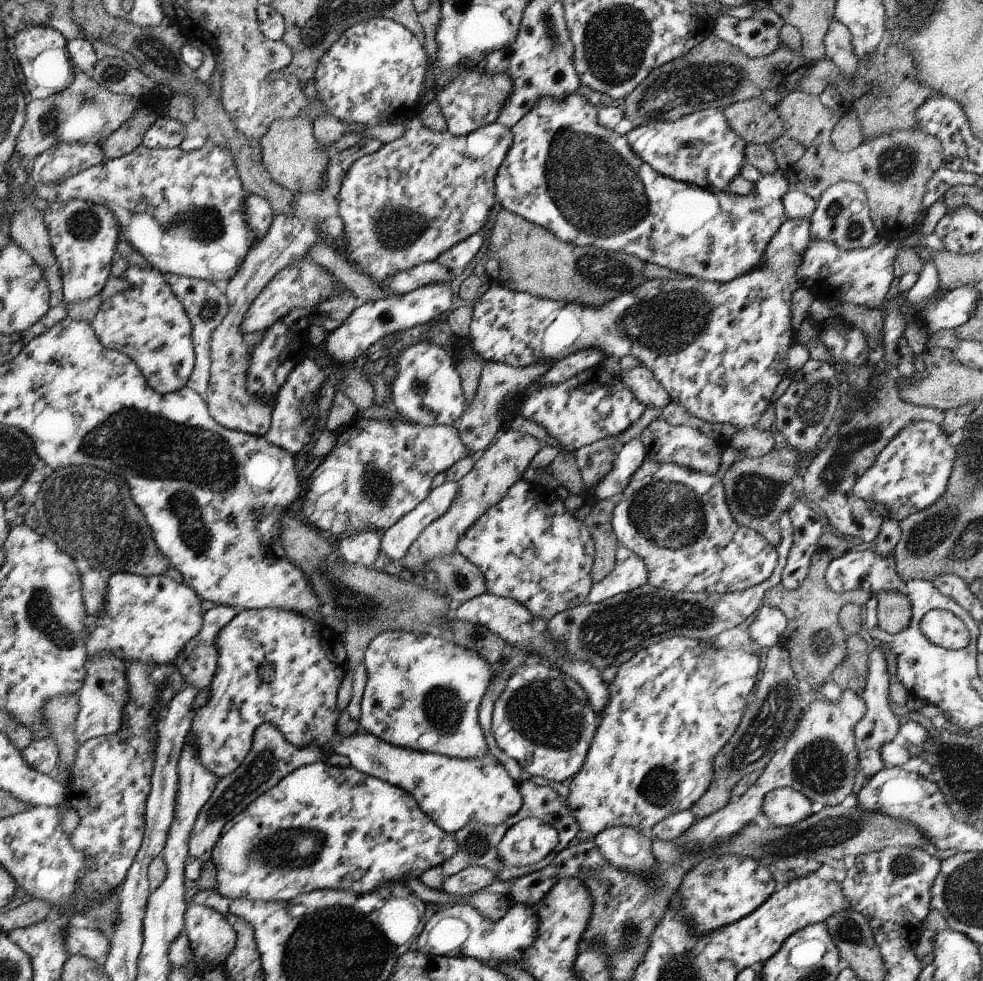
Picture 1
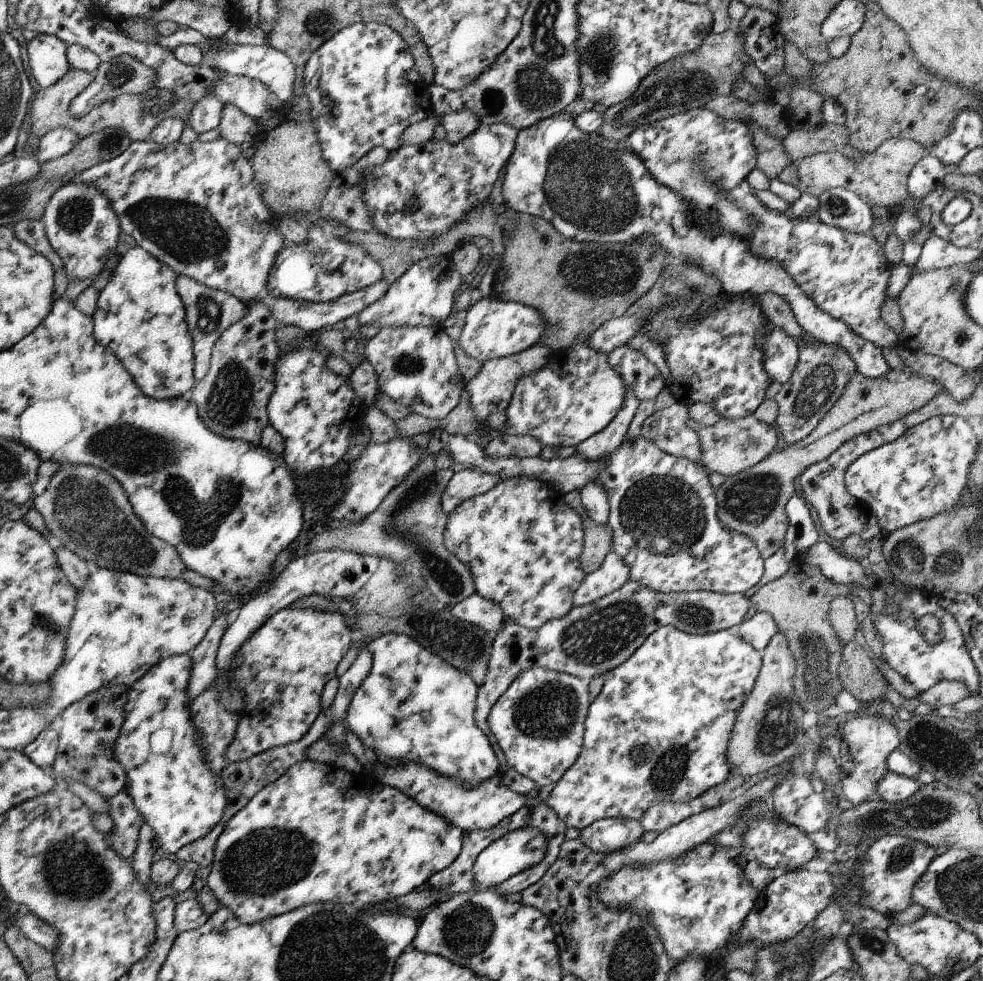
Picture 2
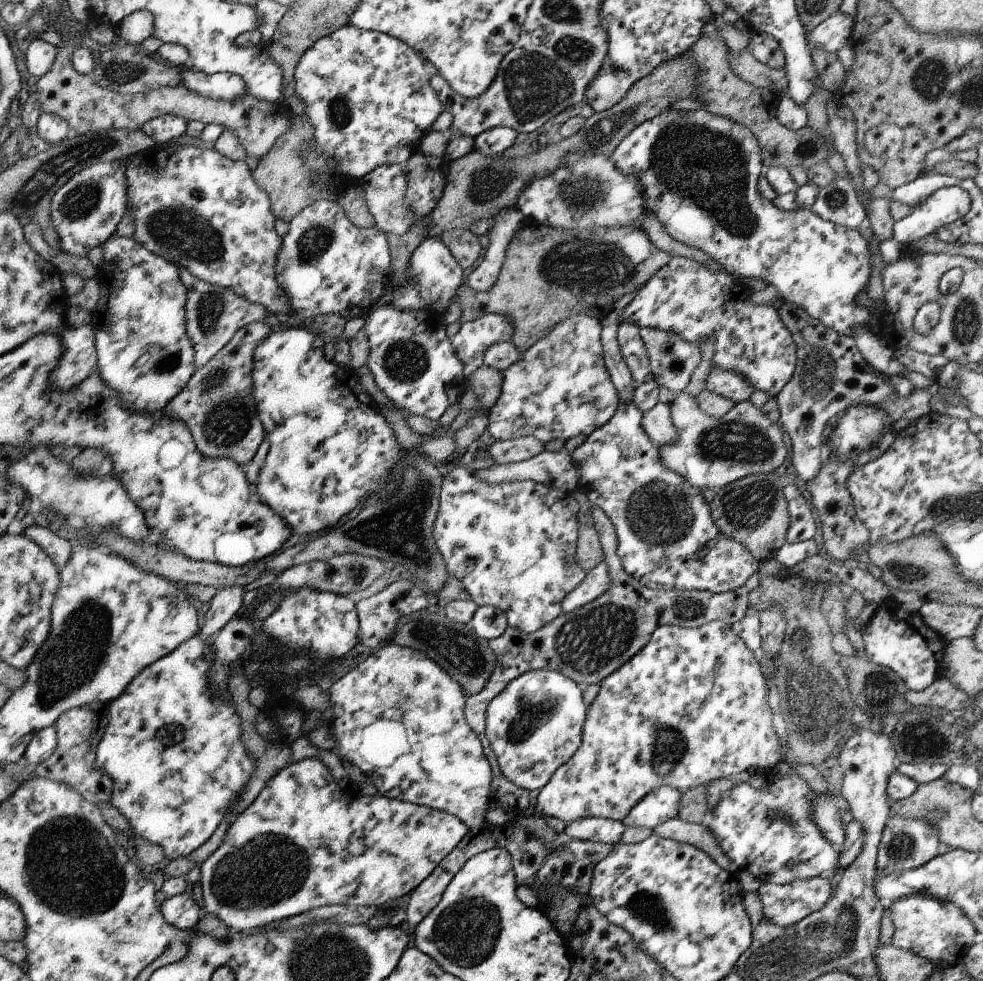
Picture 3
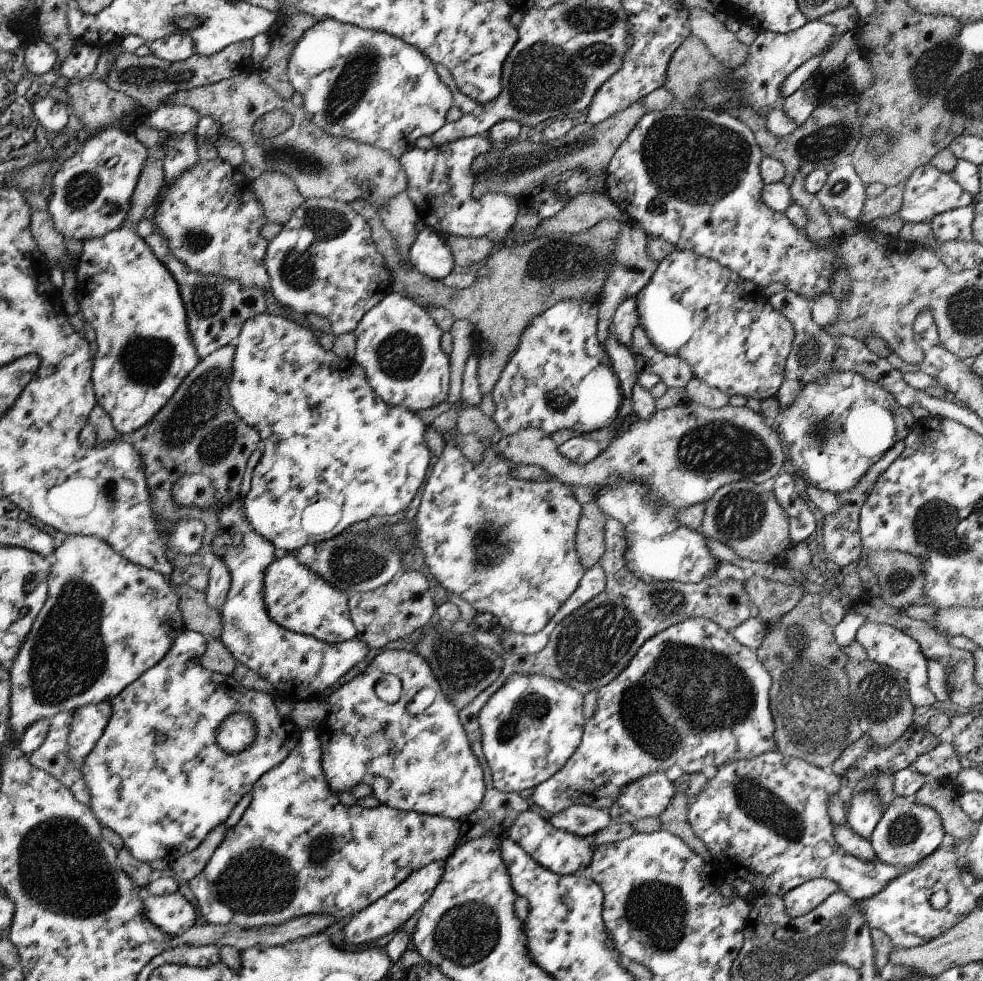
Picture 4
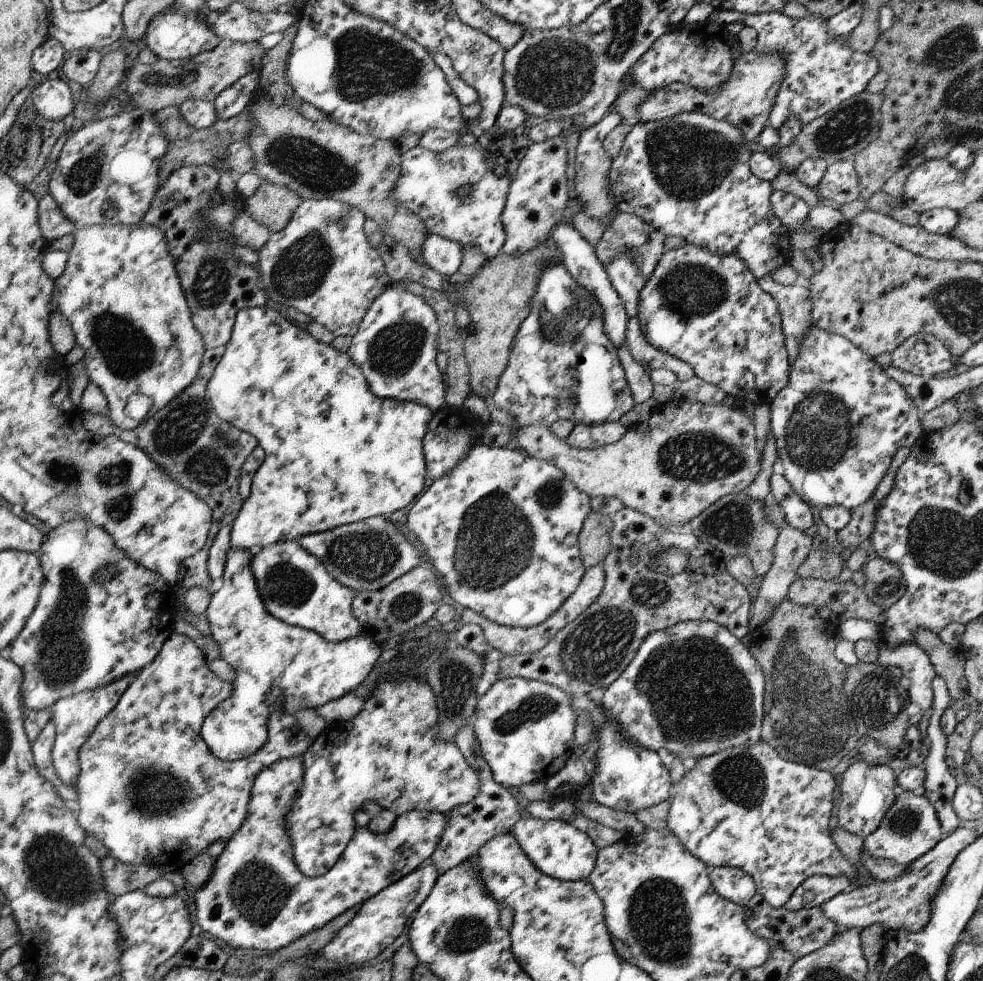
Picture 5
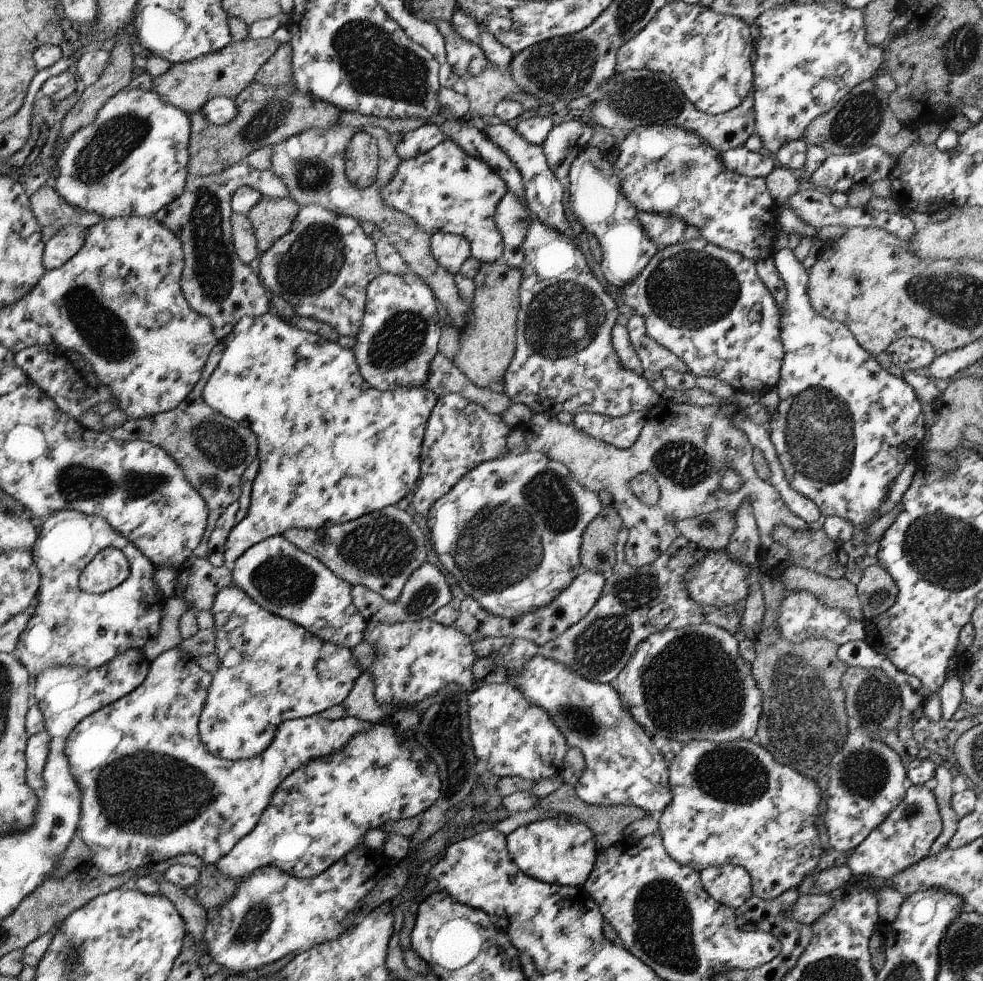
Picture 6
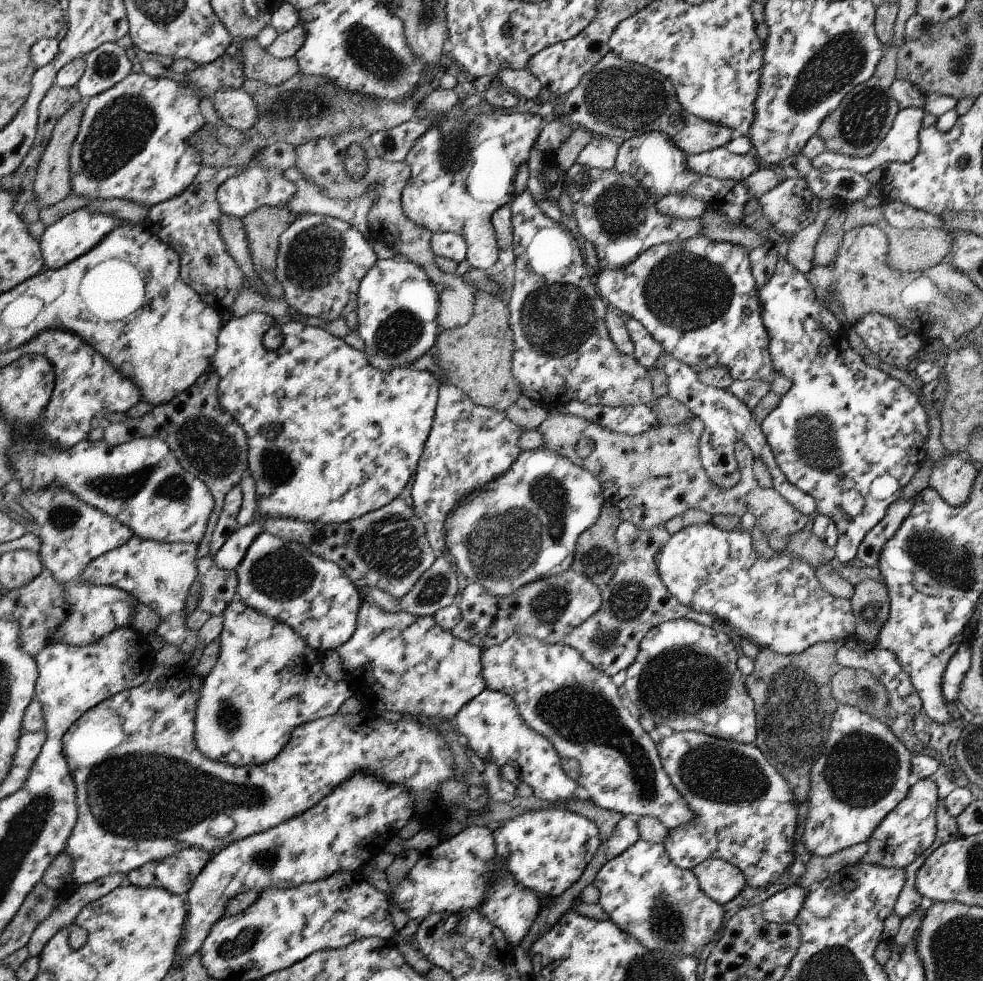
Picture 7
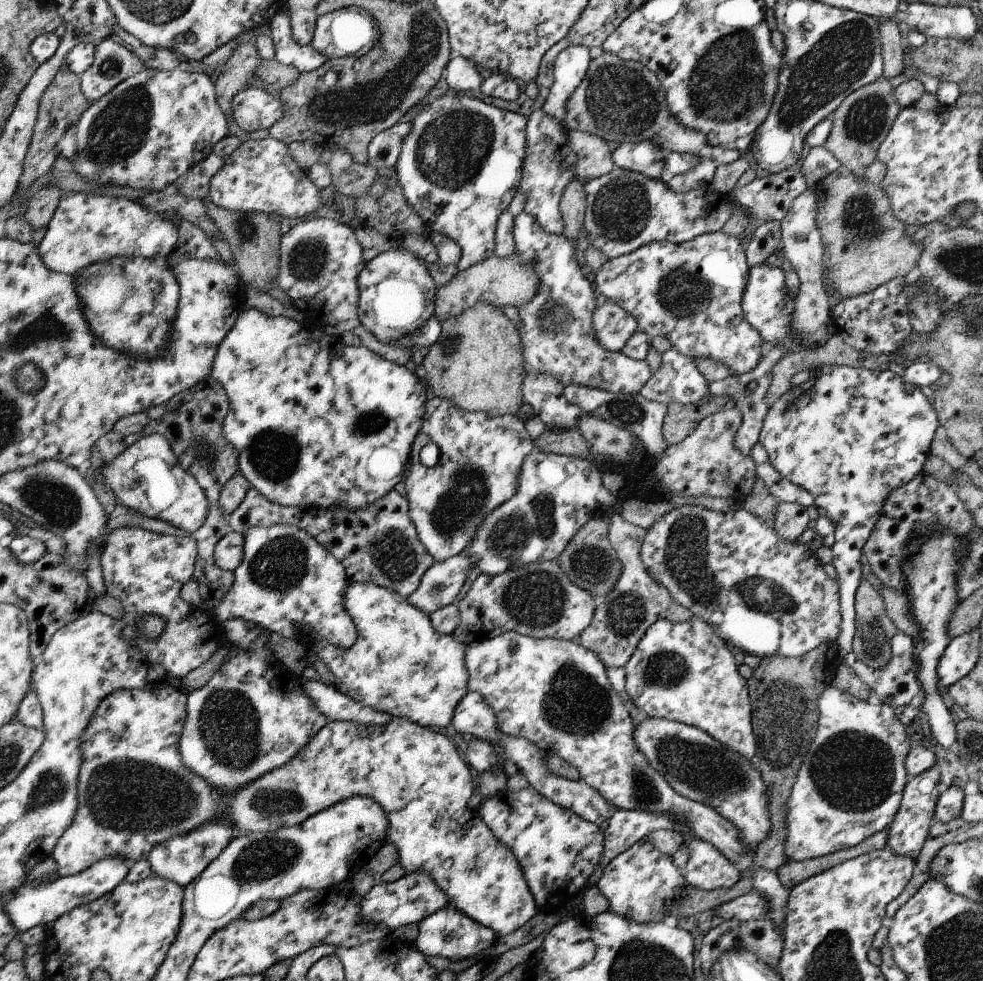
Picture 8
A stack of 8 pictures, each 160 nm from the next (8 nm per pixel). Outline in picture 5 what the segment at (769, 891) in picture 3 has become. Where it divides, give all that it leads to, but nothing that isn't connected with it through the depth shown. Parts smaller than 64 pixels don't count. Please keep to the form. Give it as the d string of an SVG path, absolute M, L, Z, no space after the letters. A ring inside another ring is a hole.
M814 875L802 882L800 888L790 897L786 907L793 911L820 907L838 893L848 891L850 884L847 876Z

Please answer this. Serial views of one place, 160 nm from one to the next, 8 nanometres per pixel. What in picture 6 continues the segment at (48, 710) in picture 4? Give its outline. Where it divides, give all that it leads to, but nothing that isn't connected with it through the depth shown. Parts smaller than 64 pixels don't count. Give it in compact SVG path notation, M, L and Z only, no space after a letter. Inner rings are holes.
M60 510L44 520L41 538L32 550L43 573L43 584L38 599L38 612L34 614L29 628L22 634L18 657L30 668L35 680L44 670L58 666L88 666L102 668L110 665L118 654L138 648L143 650L146 642L158 636L160 618L165 600L154 579L154 565L138 550L132 538L126 538L112 523L97 515L88 515L78 510ZM115 547L125 551L132 562L133 574L125 584L108 593L89 593L81 587L81 577L89 565L105 549Z

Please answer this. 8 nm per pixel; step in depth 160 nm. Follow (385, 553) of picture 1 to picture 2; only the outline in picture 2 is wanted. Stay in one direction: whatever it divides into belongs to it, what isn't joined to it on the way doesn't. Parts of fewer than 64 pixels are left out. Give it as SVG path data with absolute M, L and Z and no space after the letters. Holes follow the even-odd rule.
M478 468L455 472L441 496L441 509L451 515L465 500L488 492L501 480Z

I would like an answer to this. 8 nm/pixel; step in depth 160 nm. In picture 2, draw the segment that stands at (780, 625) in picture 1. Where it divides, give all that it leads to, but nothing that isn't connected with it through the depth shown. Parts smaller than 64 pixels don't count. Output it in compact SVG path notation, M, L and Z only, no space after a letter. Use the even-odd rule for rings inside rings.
M757 612L740 626L740 635L756 650L763 651L770 639L780 632L774 617L767 612Z

